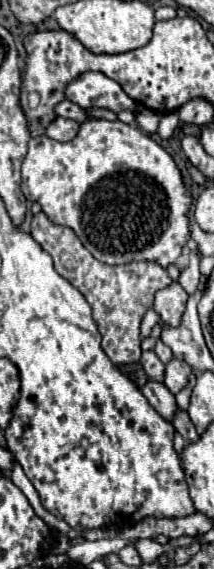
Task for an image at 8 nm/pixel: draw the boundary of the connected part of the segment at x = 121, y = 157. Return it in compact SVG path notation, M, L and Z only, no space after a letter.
M97 118L85 120L85 122L81 122L77 136L73 140L69 140L69 142L63 142L63 144L57 142L57 140L51 140L45 134L37 136L37 138L31 138L29 140L29 152L27 152L25 160L23 160L21 190L23 190L23 194L25 194L25 198L29 202L39 202L41 204L43 212L49 216L51 222L63 224L63 226L69 226L71 230L75 230L75 234L79 236L83 246L97 260L101 260L105 264L125 264L125 262L131 262L131 260L149 260L149 262L157 262L163 268L167 268L169 264L175 264L175 260L179 258L179 254L181 254L181 250L183 250L183 246L185 246L185 242L189 238L189 204L191 204L191 196L189 196L189 190L183 184L179 168L175 166L173 158L155 140L151 140L147 134L141 132L141 128L137 128L133 124L125 124L121 120L115 120L115 122L97 120Z

